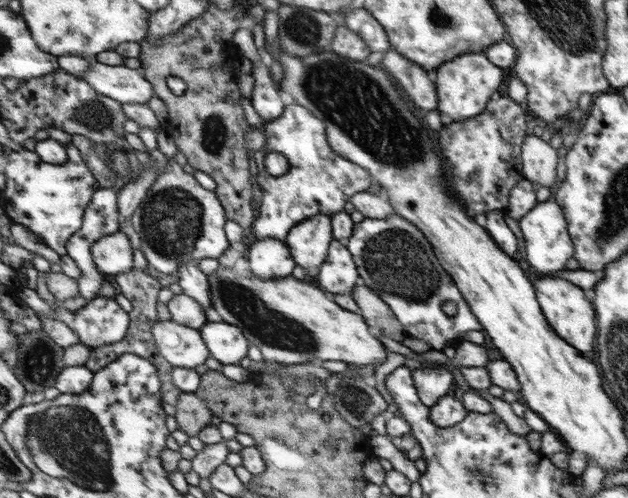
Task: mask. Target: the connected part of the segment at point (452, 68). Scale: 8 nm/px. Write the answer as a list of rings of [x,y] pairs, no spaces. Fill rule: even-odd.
[[[485,52],[483,54],[469,54],[461,56],[457,60],[451,60],[449,64],[443,64],[437,70],[437,90],[439,90],[439,110],[453,120],[465,120],[480,115],[495,98],[493,94],[501,86],[503,72],[501,68],[488,60]]]

